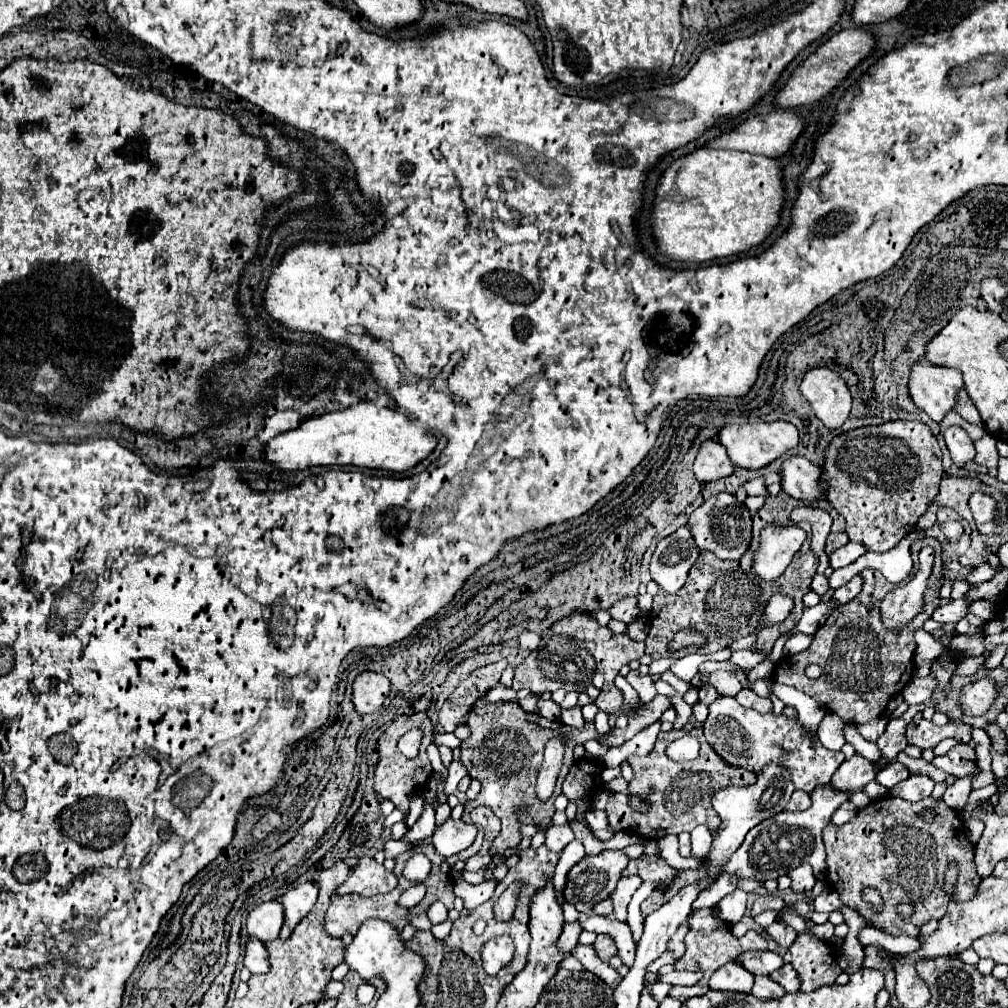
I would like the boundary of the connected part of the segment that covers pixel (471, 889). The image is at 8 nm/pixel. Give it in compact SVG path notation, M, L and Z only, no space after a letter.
M490 879L486 883L480 883L480 885L470 885L466 881L456 881L454 883L454 893L456 897L460 897L464 901L464 907L468 911L476 909L478 905L482 905L484 901L490 899L490 893L494 893L494 887L496 887L496 881Z

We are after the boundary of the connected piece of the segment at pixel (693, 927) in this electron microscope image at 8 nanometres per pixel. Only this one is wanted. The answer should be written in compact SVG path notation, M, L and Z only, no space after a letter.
M696 909L688 917L688 933L686 933L684 943L686 943L686 953L676 961L674 969L678 969L678 971L698 971L700 969L704 973L704 977L696 985L690 985L690 987L672 985L668 995L682 1003L694 995L706 995L710 991L710 987L708 987L710 975L724 963L736 961L736 957L740 957L744 951L750 951L750 949L762 949L762 951L768 949L768 941L756 931L748 931L744 937L734 937L732 931L728 929L728 925L722 919L714 917L714 909Z

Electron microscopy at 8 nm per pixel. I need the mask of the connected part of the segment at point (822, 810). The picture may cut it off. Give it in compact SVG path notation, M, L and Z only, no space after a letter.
M830 785L816 787L812 791L812 807L808 811L800 813L788 813L782 811L776 817L764 819L758 823L744 839L740 849L732 855L732 859L726 863L724 871L732 873L740 879L754 879L754 881L768 881L778 879L786 875L790 869L798 867L800 863L810 863L812 867L826 867L826 851L822 843L822 831L830 823L830 815L834 813L834 807L838 803L848 801L850 793L838 793Z

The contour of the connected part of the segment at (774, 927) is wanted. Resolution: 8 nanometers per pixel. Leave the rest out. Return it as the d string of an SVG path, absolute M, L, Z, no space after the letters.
M774 921L770 927L766 927L766 933L768 933L774 941L778 941L782 947L790 947L790 945L794 943L796 935L798 935L790 925L786 925L786 923L782 923L782 921Z

